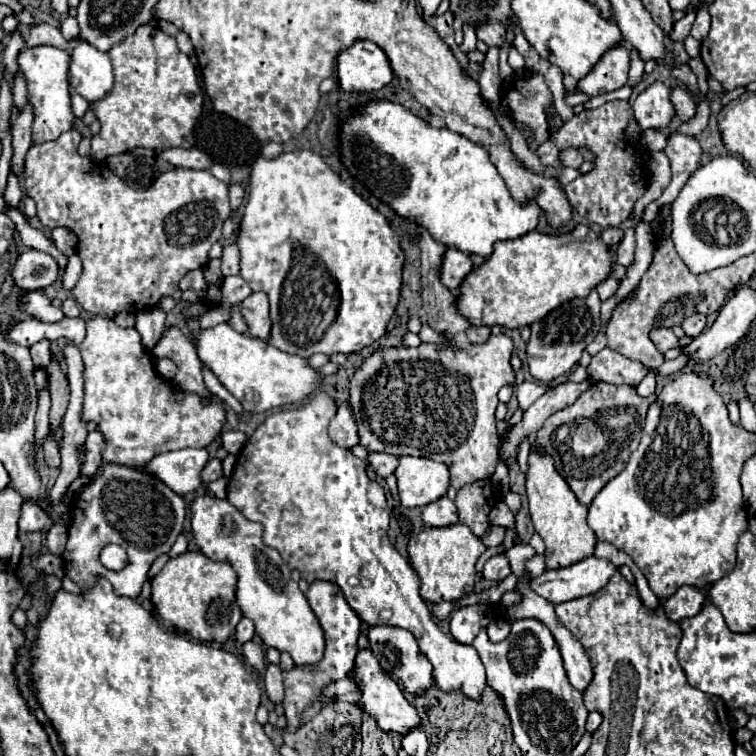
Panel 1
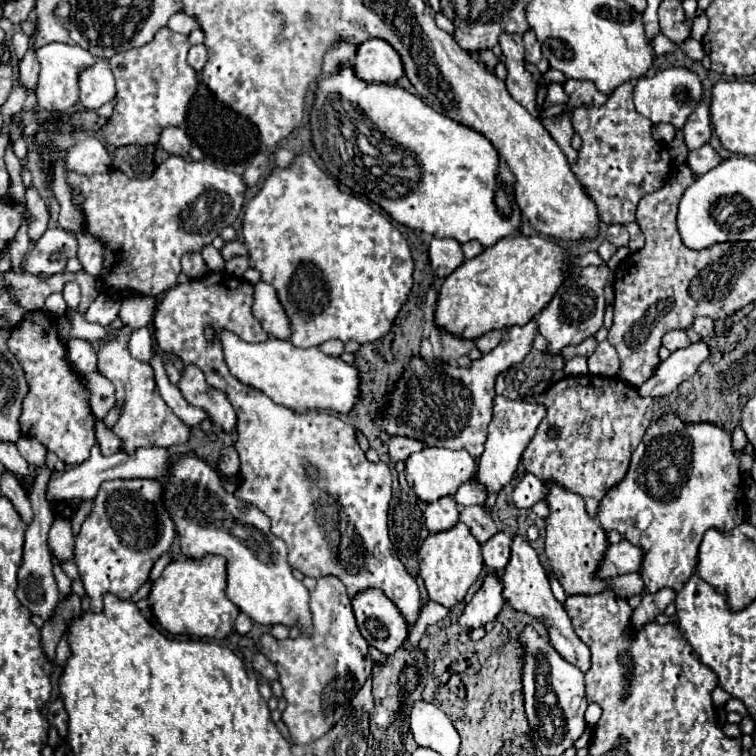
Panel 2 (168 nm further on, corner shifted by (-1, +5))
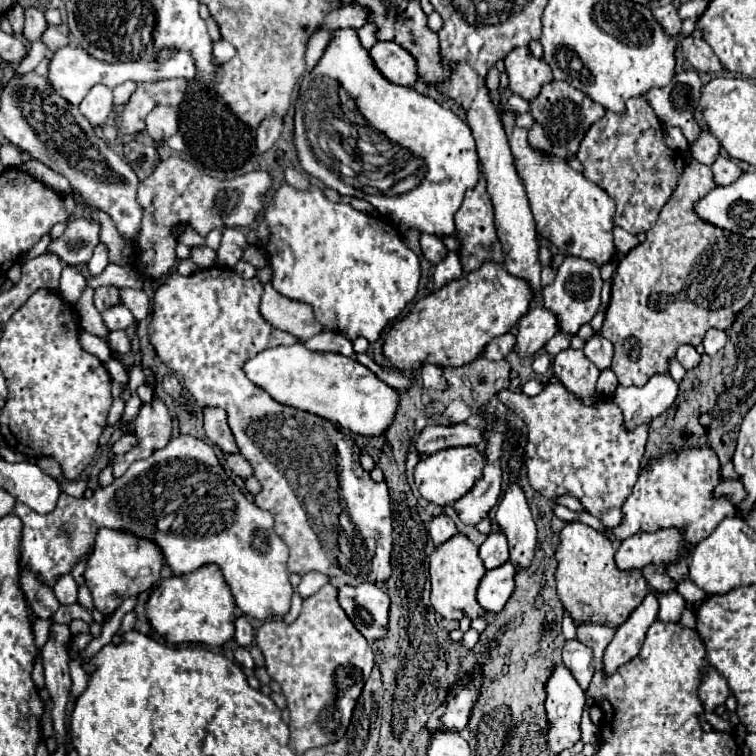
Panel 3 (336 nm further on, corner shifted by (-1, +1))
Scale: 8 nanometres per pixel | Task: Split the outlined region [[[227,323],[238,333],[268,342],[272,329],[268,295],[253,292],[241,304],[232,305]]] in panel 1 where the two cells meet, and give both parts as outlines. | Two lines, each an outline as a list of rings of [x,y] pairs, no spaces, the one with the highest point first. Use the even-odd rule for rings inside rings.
[[[263,292],[251,293],[242,301],[241,312],[244,321],[248,324],[249,336],[268,342],[272,329],[268,295]]]
[[[241,304],[232,305],[232,308],[230,308],[229,321],[227,321],[227,323],[236,332],[249,334],[248,324],[242,317]]]

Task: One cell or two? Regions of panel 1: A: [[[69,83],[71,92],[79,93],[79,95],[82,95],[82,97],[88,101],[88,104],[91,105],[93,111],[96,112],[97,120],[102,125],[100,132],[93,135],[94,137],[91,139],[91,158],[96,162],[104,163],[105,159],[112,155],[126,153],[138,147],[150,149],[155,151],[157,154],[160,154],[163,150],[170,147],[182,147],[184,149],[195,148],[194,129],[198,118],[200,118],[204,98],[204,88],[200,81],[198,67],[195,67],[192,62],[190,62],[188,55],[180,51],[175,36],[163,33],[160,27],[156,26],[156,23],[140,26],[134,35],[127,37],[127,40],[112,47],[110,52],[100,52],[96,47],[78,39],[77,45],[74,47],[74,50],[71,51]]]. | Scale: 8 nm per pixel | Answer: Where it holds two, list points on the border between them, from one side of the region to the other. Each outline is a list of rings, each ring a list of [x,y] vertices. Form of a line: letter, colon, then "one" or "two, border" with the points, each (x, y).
A: two, border (107, 52), (106, 54), (112, 67), (113, 86), (102, 99), (96, 100), (91, 105)

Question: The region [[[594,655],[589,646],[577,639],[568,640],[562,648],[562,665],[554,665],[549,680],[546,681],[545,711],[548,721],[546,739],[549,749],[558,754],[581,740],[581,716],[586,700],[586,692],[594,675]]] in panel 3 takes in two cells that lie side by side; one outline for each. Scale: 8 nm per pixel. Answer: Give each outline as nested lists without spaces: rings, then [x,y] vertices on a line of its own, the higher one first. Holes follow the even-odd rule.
[[[577,639],[568,640],[562,648],[562,665],[571,671],[586,694],[595,670],[593,650]]]
[[[554,665],[553,672],[550,673],[549,680],[546,681],[545,690],[545,711],[548,721],[546,739],[549,749],[557,755],[581,740],[581,727],[579,726],[581,726],[584,704],[587,702],[586,694],[577,680],[573,678],[571,671],[564,665]]]

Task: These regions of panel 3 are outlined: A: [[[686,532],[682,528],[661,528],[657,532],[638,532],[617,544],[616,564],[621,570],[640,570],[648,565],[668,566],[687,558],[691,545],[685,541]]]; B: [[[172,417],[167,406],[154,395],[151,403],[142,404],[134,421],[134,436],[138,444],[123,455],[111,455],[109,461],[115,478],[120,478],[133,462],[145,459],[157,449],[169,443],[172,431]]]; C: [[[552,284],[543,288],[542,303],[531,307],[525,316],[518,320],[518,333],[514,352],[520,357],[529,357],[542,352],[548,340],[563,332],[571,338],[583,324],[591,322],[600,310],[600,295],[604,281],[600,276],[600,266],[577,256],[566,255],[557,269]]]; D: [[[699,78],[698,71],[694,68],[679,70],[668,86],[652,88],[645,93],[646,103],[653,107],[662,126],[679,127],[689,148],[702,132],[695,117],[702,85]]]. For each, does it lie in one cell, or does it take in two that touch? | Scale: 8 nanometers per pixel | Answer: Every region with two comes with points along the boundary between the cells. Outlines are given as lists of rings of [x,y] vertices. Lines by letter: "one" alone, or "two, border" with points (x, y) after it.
A: one
B: one
C: two, border (541, 304), (556, 316), (560, 330)
D: one

